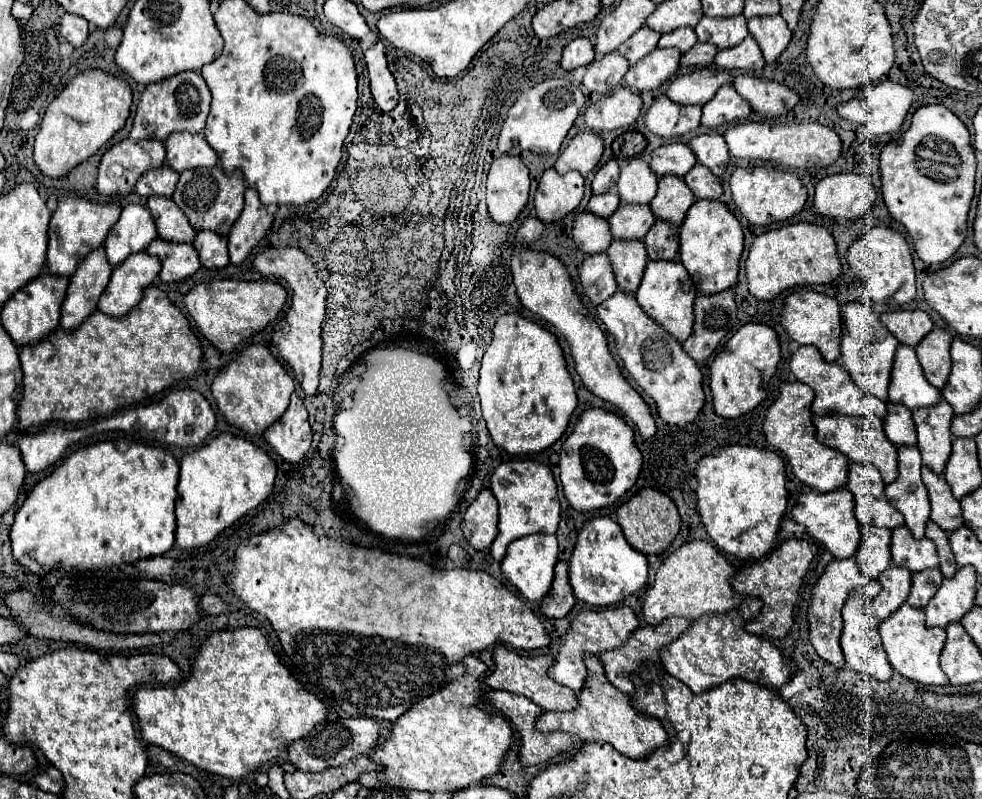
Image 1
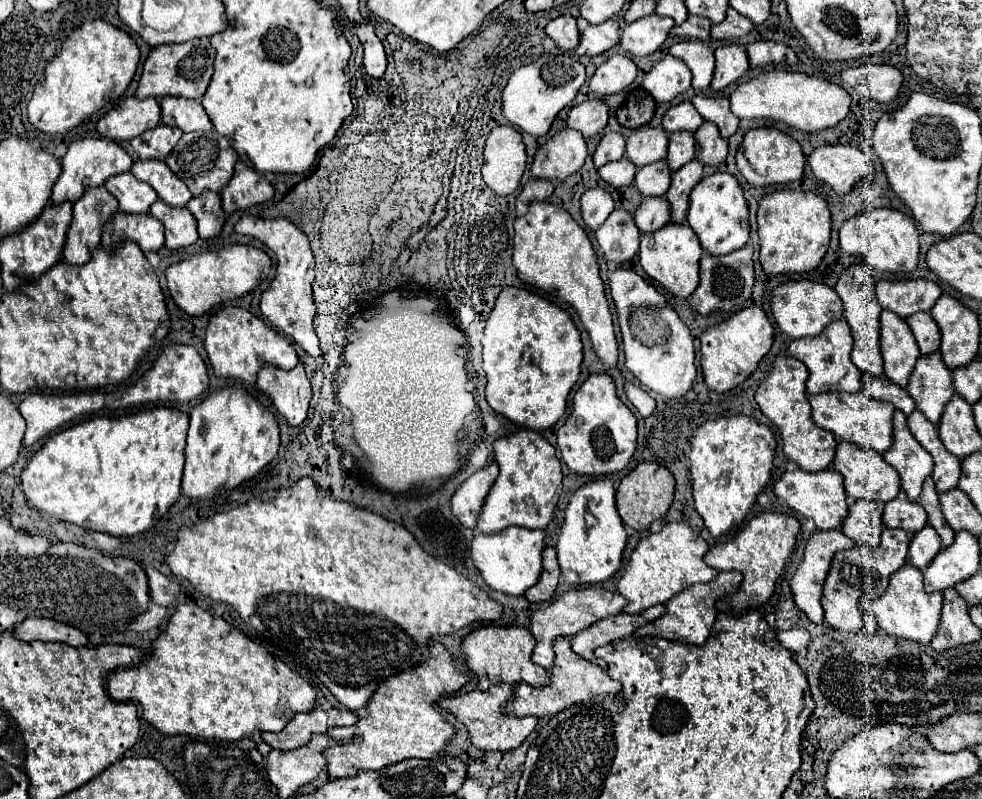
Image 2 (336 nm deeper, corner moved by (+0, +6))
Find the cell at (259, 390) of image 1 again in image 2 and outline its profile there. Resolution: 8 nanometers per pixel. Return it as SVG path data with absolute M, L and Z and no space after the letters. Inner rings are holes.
M227 306L211 318L211 322L205 330L205 350L209 354L209 362L213 366L215 376L245 380L251 386L255 386L257 372L263 366L271 364L281 370L293 370L299 362L297 352L283 336L279 336L269 326L265 326L249 310L235 308L235 306Z

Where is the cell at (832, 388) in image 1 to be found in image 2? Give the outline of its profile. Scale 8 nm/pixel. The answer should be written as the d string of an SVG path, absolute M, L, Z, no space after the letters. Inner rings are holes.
M845 320L831 322L825 332L821 332L815 338L799 338L789 344L789 352L799 358L807 370L809 370L809 380L807 380L807 394L821 394L821 392L849 392L855 394L861 390L861 372L855 368L851 361L853 350L853 338L847 328Z

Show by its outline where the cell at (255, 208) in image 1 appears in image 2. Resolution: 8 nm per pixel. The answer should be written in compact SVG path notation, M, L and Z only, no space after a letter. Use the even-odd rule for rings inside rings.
M237 162L235 174L227 188L221 192L221 202L225 214L243 212L255 204L267 202L273 198L273 186L265 180L263 174L255 172L253 168Z

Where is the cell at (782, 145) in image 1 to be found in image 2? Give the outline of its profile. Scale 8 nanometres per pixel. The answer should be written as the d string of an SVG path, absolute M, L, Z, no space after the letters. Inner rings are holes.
M769 70L745 84L739 84L739 88L731 94L729 100L731 112L739 120L769 118L801 132L819 132L837 126L847 116L851 104L851 98L843 88L827 80L819 80L815 76L785 70Z

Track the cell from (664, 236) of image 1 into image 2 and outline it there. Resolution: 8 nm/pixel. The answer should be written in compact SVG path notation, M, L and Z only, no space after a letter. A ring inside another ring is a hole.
M691 160L689 164L683 166L683 170L673 174L671 186L665 194L669 206L671 206L671 222L673 224L683 224L689 208L689 194L691 190L699 184L703 178L703 166L697 160Z

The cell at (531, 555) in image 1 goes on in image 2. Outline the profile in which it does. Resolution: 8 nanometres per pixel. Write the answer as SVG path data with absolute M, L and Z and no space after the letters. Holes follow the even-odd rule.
M509 526L503 532L497 532L491 536L477 534L471 546L471 556L483 580L493 590L499 590L511 596L523 596L539 580L543 572L543 564L541 564L543 548L545 548L545 530Z

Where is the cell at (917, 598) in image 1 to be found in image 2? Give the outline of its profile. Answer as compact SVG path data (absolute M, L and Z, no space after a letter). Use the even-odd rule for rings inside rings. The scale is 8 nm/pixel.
M927 526L913 536L907 562L917 570L925 570L929 562L935 558L935 554L939 554L939 550L941 550L941 540L937 532L931 526Z

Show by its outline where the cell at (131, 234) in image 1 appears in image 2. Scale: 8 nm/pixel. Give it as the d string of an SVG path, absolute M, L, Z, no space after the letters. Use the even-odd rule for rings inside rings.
M131 172L123 176L111 176L105 188L109 190L111 196L117 198L119 210L125 214L147 214L151 204L159 200L157 192L149 184L135 180Z

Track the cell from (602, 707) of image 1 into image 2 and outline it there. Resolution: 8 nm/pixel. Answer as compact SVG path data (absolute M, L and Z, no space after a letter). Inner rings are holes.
M557 638L555 640L555 666L549 672L551 676L551 684L545 688L535 688L529 684L521 684L515 686L515 698L511 700L509 706L505 706L505 712L515 716L515 718L523 718L523 716L555 716L575 704L587 704L591 702L595 696L609 696L609 698L617 698L621 692L621 684L617 680L613 680L605 670L601 670L597 664L591 664L589 660L581 660L581 656L577 656L571 650L569 638Z

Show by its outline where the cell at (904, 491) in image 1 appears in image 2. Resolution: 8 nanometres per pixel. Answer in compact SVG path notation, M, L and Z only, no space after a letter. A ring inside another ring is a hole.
M895 410L893 416L893 446L883 454L883 458L899 472L901 488L907 498L917 502L925 478L933 474L933 458L909 432L907 418L899 410Z

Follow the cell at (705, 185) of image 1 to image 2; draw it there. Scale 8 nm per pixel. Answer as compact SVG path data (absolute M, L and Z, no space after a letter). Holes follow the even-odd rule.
M703 122L699 132L695 132L695 158L703 166L719 166L727 158L727 142L719 136L719 130L711 122Z

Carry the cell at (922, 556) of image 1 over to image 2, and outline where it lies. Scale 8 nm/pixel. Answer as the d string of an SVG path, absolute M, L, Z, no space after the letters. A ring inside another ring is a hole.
M901 490L899 496L885 504L883 512L885 528L903 528L909 534L915 534L927 526L927 514L915 502L909 502L905 492Z

